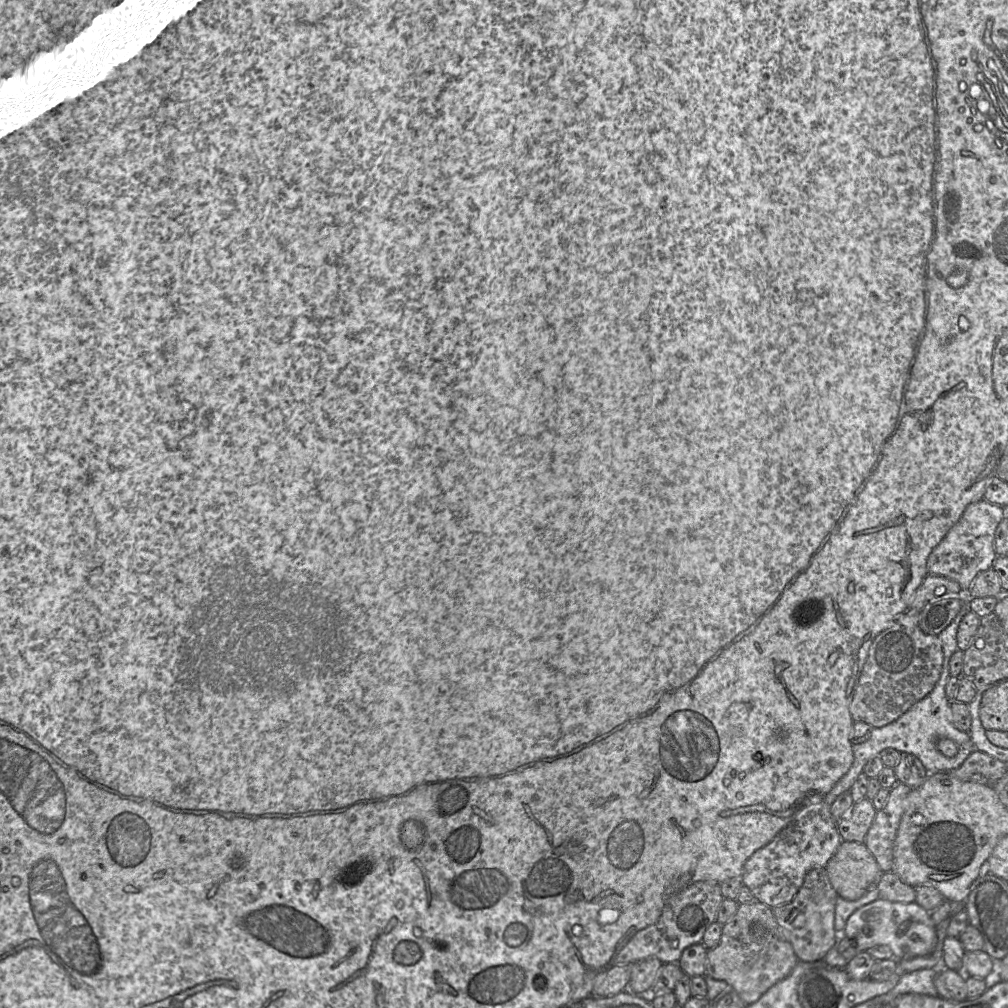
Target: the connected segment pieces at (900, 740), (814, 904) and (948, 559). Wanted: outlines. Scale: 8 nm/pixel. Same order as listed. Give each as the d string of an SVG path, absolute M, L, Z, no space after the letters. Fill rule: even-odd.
M964 593L964 601L960 612L951 624L938 635L942 645L943 664L940 678L933 690L895 721L883 727L874 727L868 740L860 744L852 744L854 754L853 764L849 771L834 785L831 791L825 795L824 799L826 803L831 805L840 794L849 791L857 777L862 773L867 761L872 757L880 756L880 752L886 748L893 748L898 750L900 753L909 753L914 755L923 764L928 772L928 775L939 772L949 772L957 769L971 753L977 751L970 740L970 733L961 732L954 726L951 701L947 698L945 693L946 684L951 677L949 675L949 660L952 654L958 649L958 627L968 611L971 611L971 609L968 606L968 596ZM943 738L951 739L957 744L959 750L956 756L948 758L937 749L936 744L938 740Z
M814 868L806 874L792 902L773 909L782 933L791 943L799 961L820 962L831 948L836 947L839 934L834 928L837 897L826 868Z
M985 499L969 504L959 521L932 550L927 560L928 574L939 575L959 583L967 591L975 577L991 569L998 556L994 549L994 534L1007 508L991 504Z

